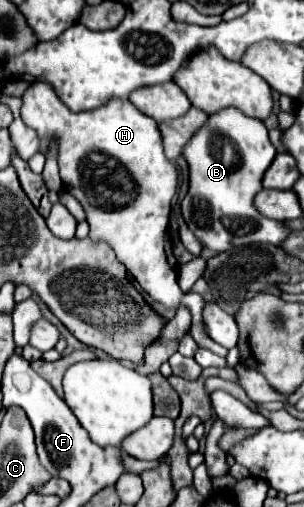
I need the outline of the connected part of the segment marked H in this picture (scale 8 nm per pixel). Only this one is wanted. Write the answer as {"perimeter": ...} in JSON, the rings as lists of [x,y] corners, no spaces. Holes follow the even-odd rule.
{"perimeter":[[[35,82],[31,84],[25,94],[21,96],[23,106],[21,106],[21,120],[33,128],[39,134],[39,152],[47,154],[51,140],[57,140],[57,164],[59,164],[59,176],[63,180],[65,190],[75,196],[81,206],[87,212],[87,222],[91,226],[91,240],[93,242],[107,242],[121,264],[129,270],[129,274],[139,282],[143,292],[165,306],[187,306],[193,314],[191,320],[191,336],[201,348],[211,350],[213,354],[227,356],[227,348],[215,344],[207,332],[203,330],[203,302],[205,298],[195,292],[181,292],[177,284],[177,262],[171,252],[171,246],[167,244],[167,228],[169,228],[169,212],[171,212],[171,200],[177,190],[177,170],[175,166],[165,158],[163,154],[163,144],[161,144],[161,134],[157,128],[157,122],[151,120],[149,116],[141,114],[129,100],[121,98],[111,98],[111,102],[105,102],[103,106],[97,108],[97,116],[93,112],[71,112],[55,94],[55,90],[49,84]],[[125,206],[131,206],[131,212],[121,212]]]}

